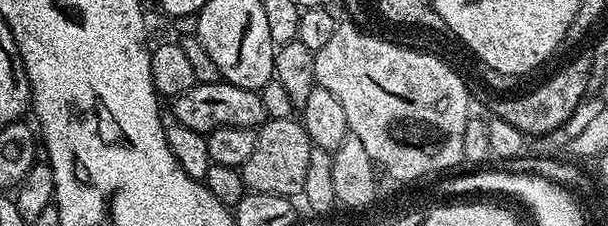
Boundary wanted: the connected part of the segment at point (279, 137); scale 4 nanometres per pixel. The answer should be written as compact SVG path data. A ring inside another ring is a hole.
M297 118L266 119L265 123L256 129L256 133L255 154L251 154L251 158L247 158L247 162L239 170L246 189L250 192L262 192L272 196L300 197L303 182L307 179L307 162L311 162L311 154L314 150L304 124Z

